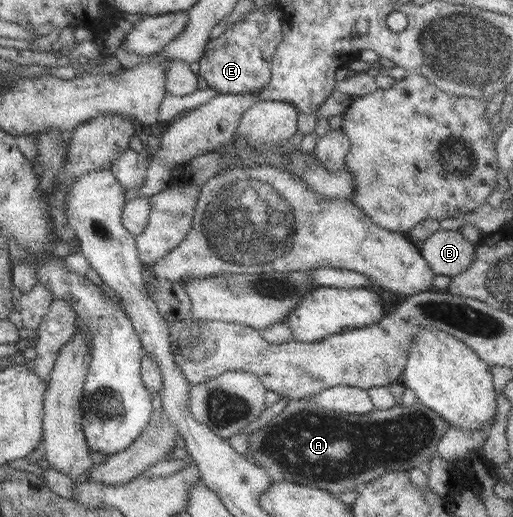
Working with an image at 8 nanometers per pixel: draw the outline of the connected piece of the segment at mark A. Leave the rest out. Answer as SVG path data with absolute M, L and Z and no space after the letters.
M286 397L286 408L262 429L249 436L246 458L265 468L272 481L288 481L321 488L336 496L360 489L368 481L390 471L409 471L434 456L440 439L450 424L436 412L418 403L415 406L397 405L390 409L375 409L368 414L342 414L318 408L314 402Z

